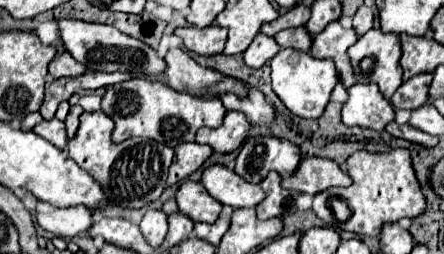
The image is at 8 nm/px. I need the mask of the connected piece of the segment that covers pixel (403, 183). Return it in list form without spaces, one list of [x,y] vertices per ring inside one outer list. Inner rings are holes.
[[[397,148],[393,152],[383,152],[383,154],[371,154],[371,152],[359,150],[347,160],[345,168],[353,184],[349,188],[331,188],[331,190],[319,192],[313,200],[313,212],[329,226],[335,226],[339,230],[349,230],[361,236],[379,236],[383,224],[397,222],[401,218],[415,218],[423,214],[425,196],[419,188],[419,182],[411,166],[411,156],[405,148]],[[333,198],[345,200],[347,206],[351,208],[351,218],[347,222],[337,222],[331,208]]]

